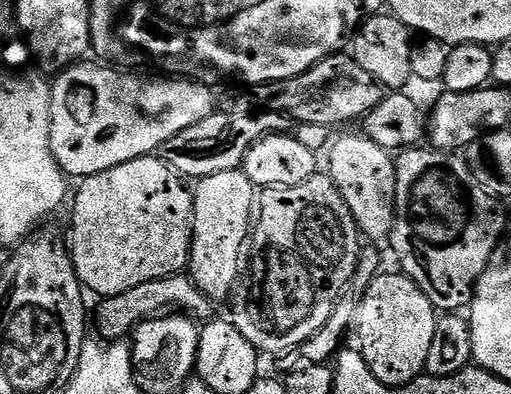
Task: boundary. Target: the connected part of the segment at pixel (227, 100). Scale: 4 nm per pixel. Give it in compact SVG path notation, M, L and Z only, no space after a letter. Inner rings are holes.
M347 52L333 53L310 67L302 75L269 81L266 85L232 87L222 97L222 112L226 115L254 115L255 113L283 113L293 122L304 125L344 125L347 121L359 122L386 96L384 86L379 85L374 75L358 67L356 58Z

